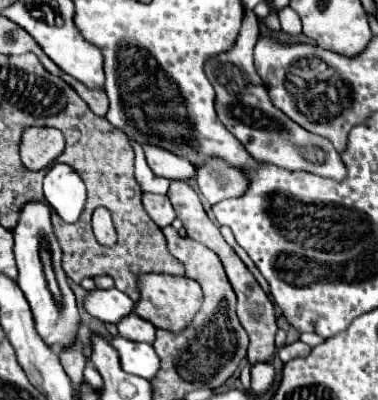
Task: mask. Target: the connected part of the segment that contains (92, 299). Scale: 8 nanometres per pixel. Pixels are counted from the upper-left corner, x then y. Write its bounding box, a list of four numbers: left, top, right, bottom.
[83,288,133,324]

